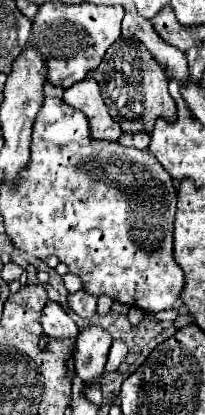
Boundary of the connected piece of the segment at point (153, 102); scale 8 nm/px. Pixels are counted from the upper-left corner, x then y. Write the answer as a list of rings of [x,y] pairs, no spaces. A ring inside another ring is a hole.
[[[120,37],[96,67],[96,81],[110,115],[120,121],[122,131],[152,131],[156,117],[164,117],[168,121],[176,119],[176,103],[168,91],[168,79],[158,61],[138,39]]]

